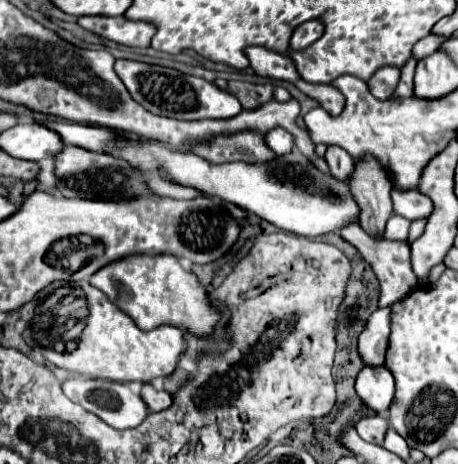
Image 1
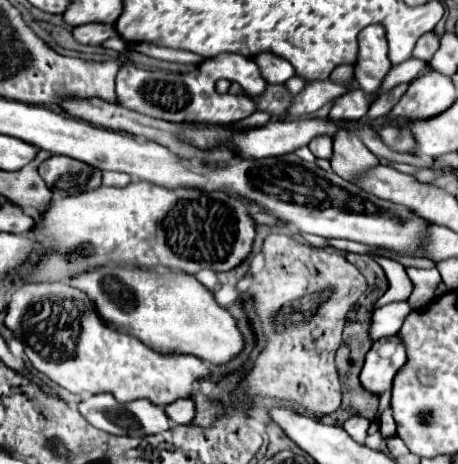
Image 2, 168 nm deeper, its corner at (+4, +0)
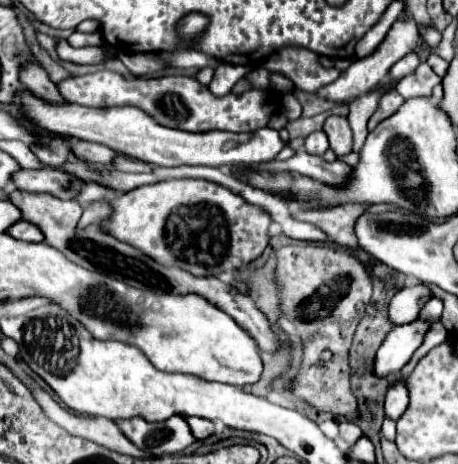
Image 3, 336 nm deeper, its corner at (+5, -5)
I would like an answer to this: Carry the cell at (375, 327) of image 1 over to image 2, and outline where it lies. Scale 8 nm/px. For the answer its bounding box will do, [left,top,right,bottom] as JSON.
[371,302,413,340]

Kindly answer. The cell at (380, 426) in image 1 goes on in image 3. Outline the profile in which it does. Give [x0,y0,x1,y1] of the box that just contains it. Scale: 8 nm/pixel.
[340,421,362,445]

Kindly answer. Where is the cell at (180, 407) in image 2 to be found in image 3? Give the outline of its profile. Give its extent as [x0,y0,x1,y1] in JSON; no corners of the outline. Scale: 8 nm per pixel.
[184,417,214,439]

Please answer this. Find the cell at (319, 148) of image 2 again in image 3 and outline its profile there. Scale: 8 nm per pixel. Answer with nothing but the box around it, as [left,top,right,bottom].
[306,131,328,155]

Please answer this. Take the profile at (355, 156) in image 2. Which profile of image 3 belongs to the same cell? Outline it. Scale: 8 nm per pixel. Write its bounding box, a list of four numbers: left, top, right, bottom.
[324,117,352,157]

